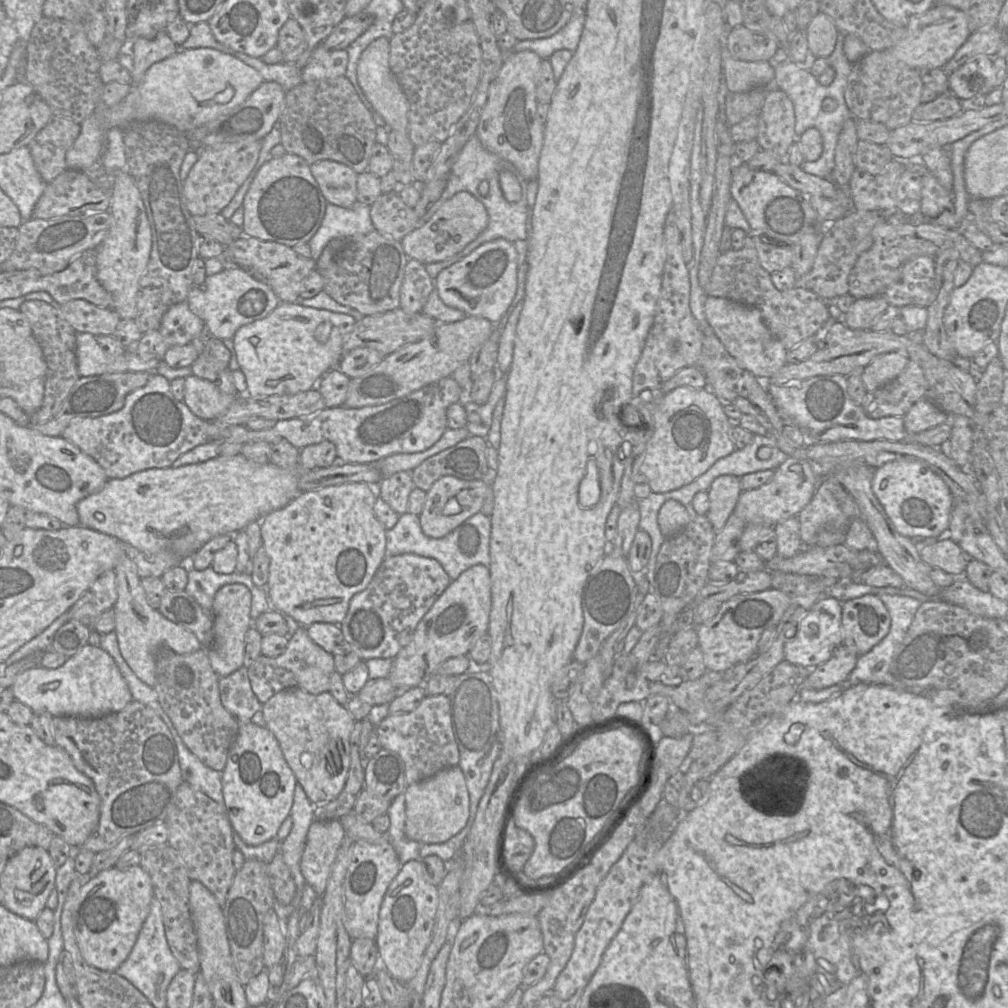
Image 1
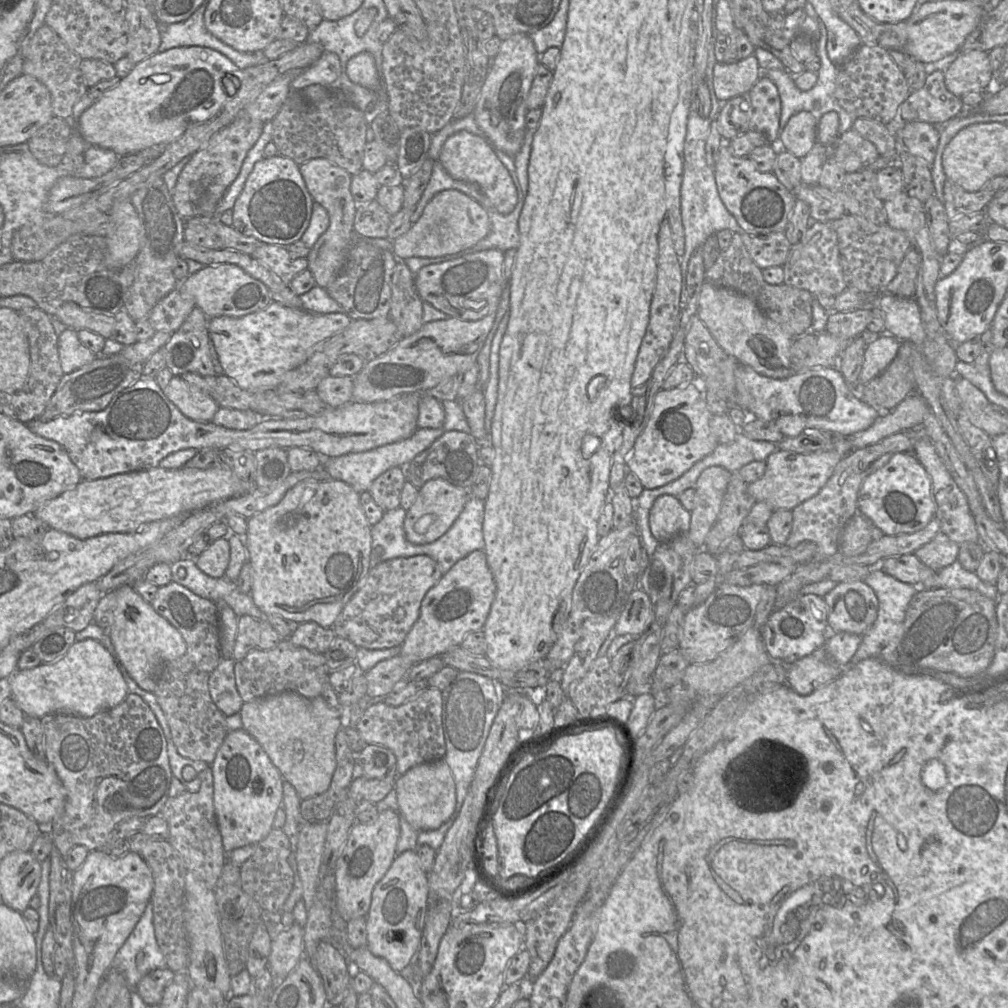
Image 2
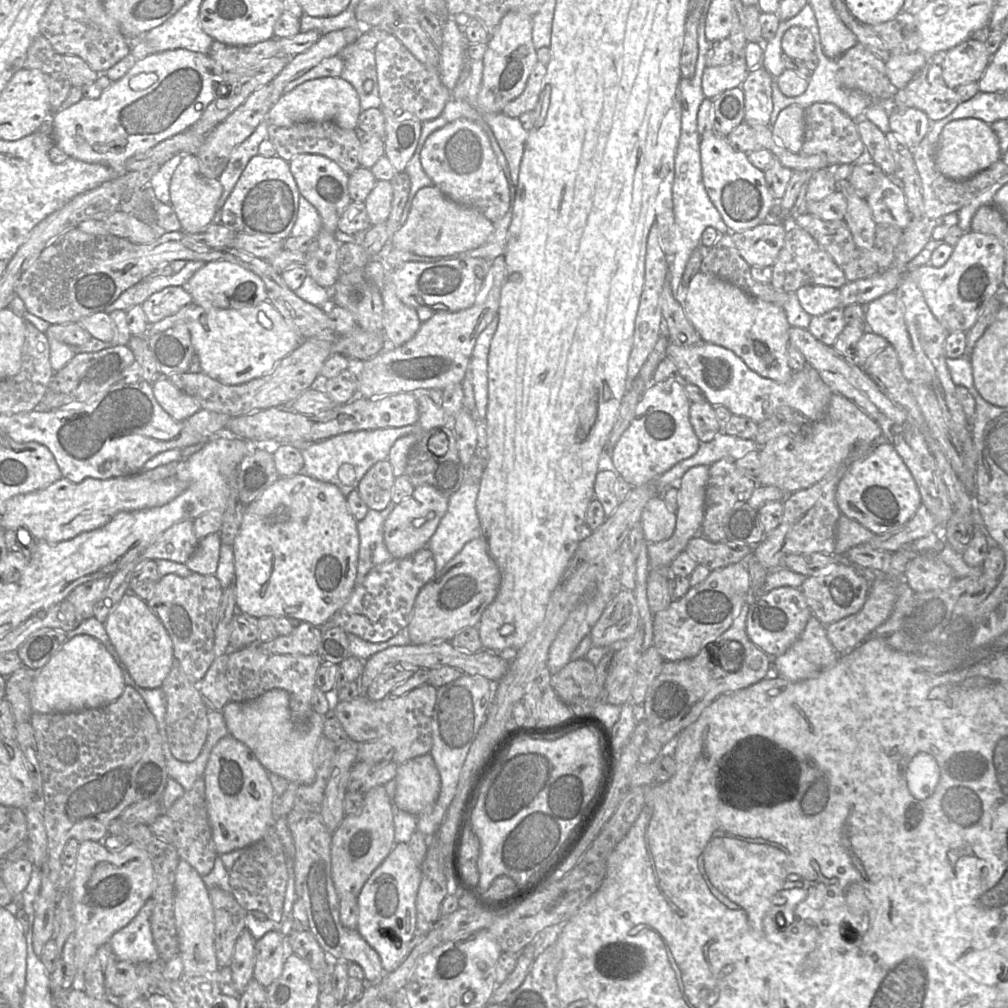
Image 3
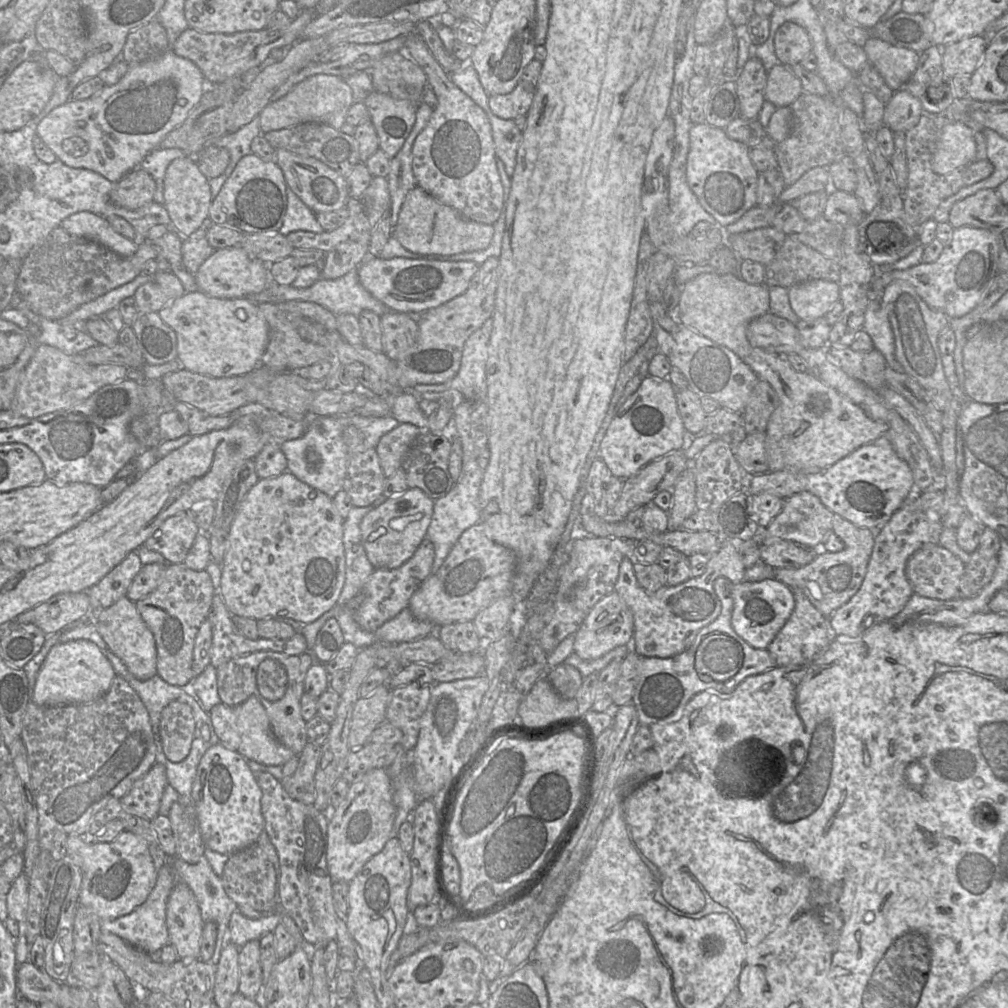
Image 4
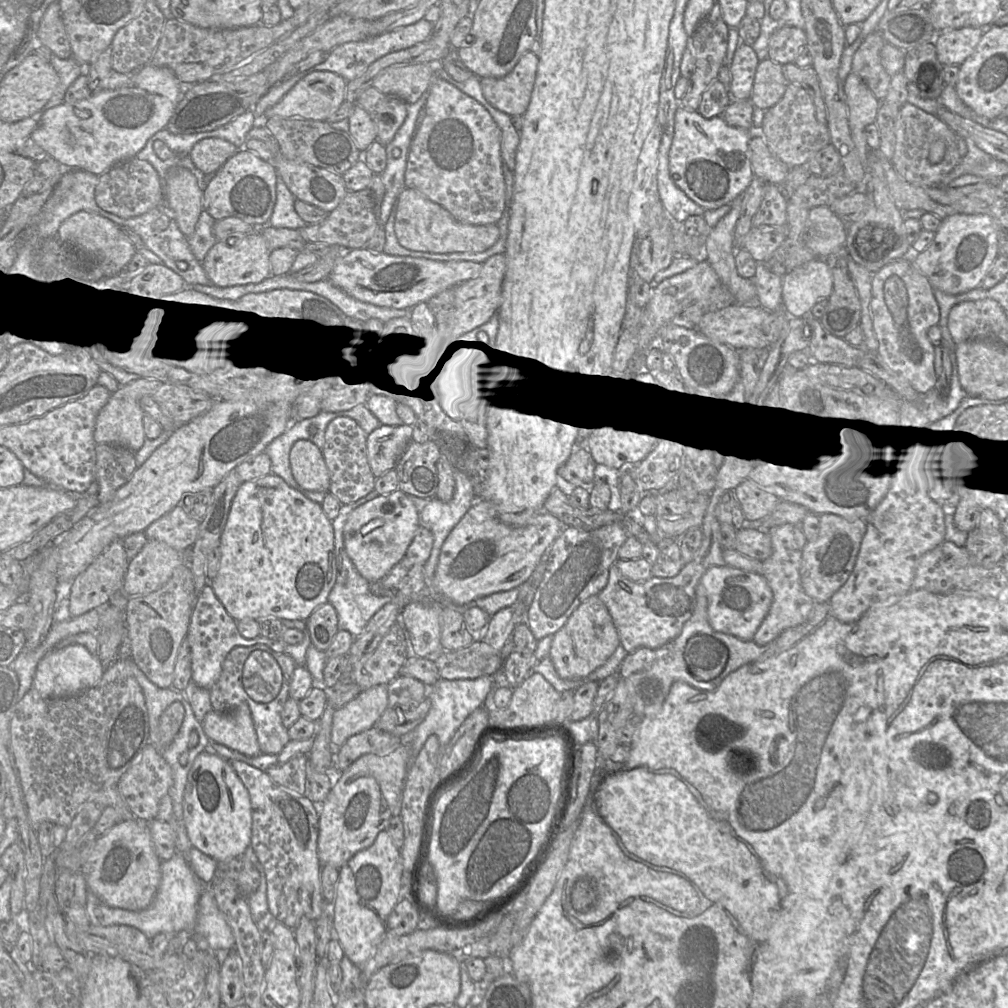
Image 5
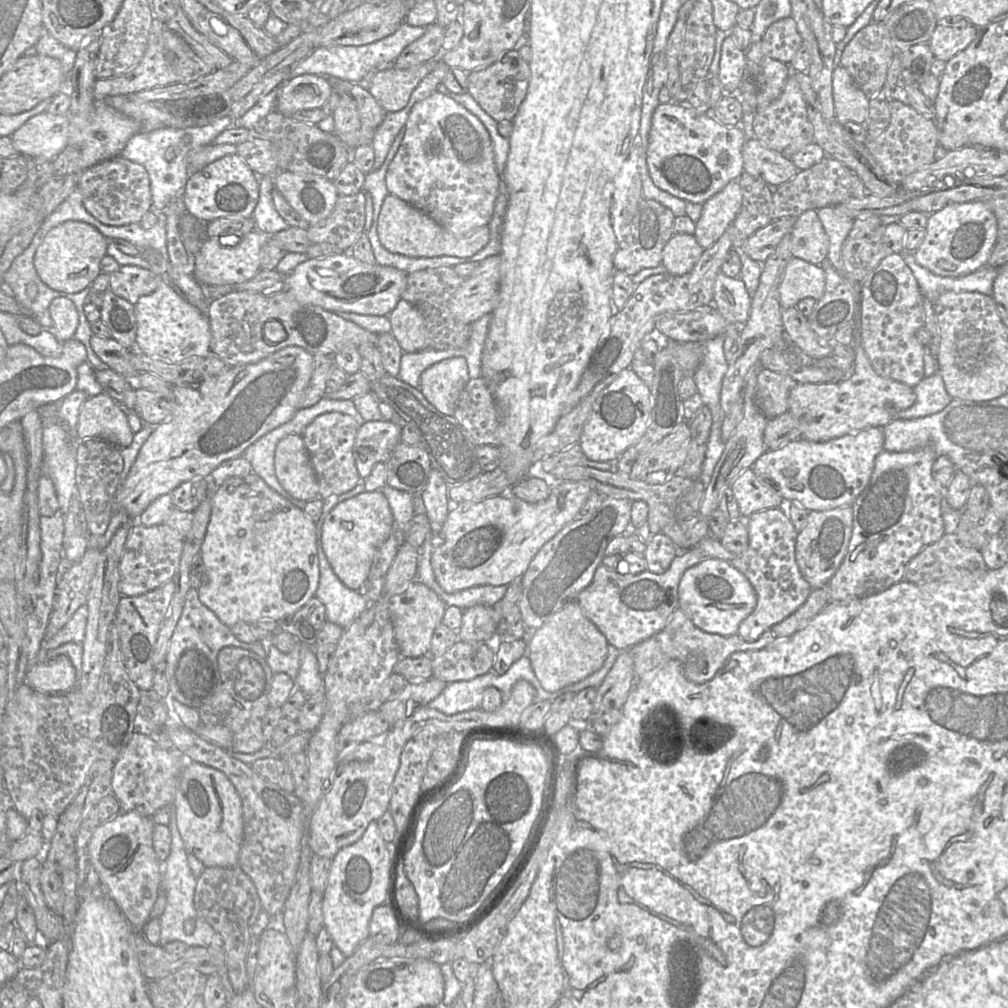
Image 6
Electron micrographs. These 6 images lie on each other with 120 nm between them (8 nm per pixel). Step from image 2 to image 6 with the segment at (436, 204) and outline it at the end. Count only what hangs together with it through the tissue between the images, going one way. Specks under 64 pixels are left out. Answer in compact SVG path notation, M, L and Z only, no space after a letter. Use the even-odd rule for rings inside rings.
M390 194L381 206L377 234L385 249L408 257L470 257L483 249L490 240L488 226L480 227L465 237L456 237L424 212Z

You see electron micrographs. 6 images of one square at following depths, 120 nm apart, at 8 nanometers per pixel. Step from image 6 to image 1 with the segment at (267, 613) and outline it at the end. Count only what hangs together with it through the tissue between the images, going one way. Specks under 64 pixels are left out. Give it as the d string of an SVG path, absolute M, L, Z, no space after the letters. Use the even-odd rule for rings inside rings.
M350 482L302 492L285 507L255 521L260 523L262 546L270 558L265 589L273 609L291 616L304 627L319 622L341 624L352 597L368 586L386 557L386 529L374 512L379 496L376 487Z

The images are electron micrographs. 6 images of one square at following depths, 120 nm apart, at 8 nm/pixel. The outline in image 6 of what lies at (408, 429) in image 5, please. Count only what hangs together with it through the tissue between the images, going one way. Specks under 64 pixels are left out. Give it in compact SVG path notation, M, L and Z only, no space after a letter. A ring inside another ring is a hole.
M390 421L365 422L358 428L353 456L361 479L371 473L377 463L385 463L401 442L402 426Z

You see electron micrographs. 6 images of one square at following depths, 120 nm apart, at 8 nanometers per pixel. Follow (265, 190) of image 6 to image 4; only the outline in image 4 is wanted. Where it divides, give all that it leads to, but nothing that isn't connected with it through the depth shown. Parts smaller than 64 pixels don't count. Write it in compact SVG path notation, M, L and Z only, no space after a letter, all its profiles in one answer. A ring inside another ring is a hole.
M288 186L286 196L287 207L282 226L279 229L280 234L287 236L294 231L314 233L322 233L325 231L316 220L315 213Z

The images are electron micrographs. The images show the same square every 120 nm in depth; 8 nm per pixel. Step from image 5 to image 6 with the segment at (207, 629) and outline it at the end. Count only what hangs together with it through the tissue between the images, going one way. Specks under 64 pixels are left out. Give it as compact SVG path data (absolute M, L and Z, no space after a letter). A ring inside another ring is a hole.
M191 588L186 594L181 616L173 631L168 646L166 676L169 683L169 694L175 700L188 707L196 709L202 707L212 698L219 684L218 652L220 649L229 646L250 650L259 655L259 657L266 658L267 644L265 642L260 642L258 640L253 643L246 643L236 639L231 633L230 628L223 624L209 608L201 603L197 589Z

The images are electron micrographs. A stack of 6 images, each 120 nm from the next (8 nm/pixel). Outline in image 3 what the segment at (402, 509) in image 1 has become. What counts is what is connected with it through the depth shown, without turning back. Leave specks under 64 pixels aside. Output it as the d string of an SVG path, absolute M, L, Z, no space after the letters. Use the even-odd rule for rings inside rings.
M382 460L366 472L356 490L369 509L383 510L392 503L391 491L395 478L391 463Z

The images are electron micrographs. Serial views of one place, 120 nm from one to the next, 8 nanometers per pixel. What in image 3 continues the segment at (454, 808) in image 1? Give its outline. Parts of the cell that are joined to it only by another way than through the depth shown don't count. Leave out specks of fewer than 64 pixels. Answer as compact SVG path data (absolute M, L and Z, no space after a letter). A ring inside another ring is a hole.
M429 753L412 758L398 765L395 780L397 786L393 802L398 808L412 814L413 816L419 816L424 812L429 811L440 793L440 774L433 757Z

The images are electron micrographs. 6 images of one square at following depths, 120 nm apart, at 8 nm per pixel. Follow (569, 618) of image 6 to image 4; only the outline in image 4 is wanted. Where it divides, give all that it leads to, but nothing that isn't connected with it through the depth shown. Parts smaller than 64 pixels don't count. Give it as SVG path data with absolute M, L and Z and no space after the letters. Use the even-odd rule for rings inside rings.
M613 592L595 604L575 632L573 653L584 660L598 659L618 646L629 645L633 632L633 615L619 594Z

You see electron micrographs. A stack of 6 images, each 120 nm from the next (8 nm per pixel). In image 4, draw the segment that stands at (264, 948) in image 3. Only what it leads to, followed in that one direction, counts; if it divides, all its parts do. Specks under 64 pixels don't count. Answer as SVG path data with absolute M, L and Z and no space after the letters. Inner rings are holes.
M258 939L239 947L239 990L238 993L249 997L262 992L266 983L261 965L261 947Z

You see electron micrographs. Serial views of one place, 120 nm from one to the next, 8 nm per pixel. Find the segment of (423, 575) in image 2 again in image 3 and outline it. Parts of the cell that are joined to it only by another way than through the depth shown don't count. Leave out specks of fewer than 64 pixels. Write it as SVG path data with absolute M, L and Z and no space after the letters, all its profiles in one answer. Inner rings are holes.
M424 546L414 554L373 567L364 577L362 583L357 583L345 604L330 619L331 627L340 627L347 634L354 634L361 639L378 643L385 642L401 631L405 631L412 616L414 602L421 588L436 574L435 560L432 551Z

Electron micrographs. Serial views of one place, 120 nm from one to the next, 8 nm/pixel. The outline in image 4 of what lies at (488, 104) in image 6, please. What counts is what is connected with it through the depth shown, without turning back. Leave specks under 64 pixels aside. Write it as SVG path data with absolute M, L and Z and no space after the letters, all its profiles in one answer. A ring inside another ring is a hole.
M531 60L524 68L515 88L507 94L489 95L491 111L502 119L526 115L529 111L538 85L542 62Z

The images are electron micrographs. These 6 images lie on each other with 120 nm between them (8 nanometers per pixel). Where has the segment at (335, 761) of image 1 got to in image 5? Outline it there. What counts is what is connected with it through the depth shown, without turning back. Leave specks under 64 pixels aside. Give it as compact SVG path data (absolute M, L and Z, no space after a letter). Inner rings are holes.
M241 704L228 713L211 710L201 723L211 742L214 741L249 757L261 755L247 704Z

